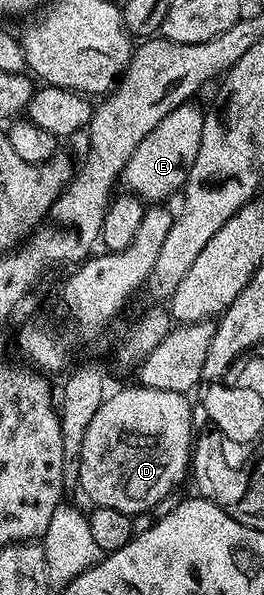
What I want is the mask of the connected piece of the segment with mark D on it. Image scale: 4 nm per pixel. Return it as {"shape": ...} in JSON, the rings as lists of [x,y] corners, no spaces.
{"shape":[[[133,385],[124,387],[105,398],[104,404],[94,413],[90,425],[86,425],[86,437],[82,437],[81,475],[79,489],[85,491],[97,507],[118,509],[134,516],[153,507],[168,493],[179,488],[190,471],[194,446],[194,428],[191,415],[193,404],[187,394],[170,393],[166,389],[150,389]]]}

